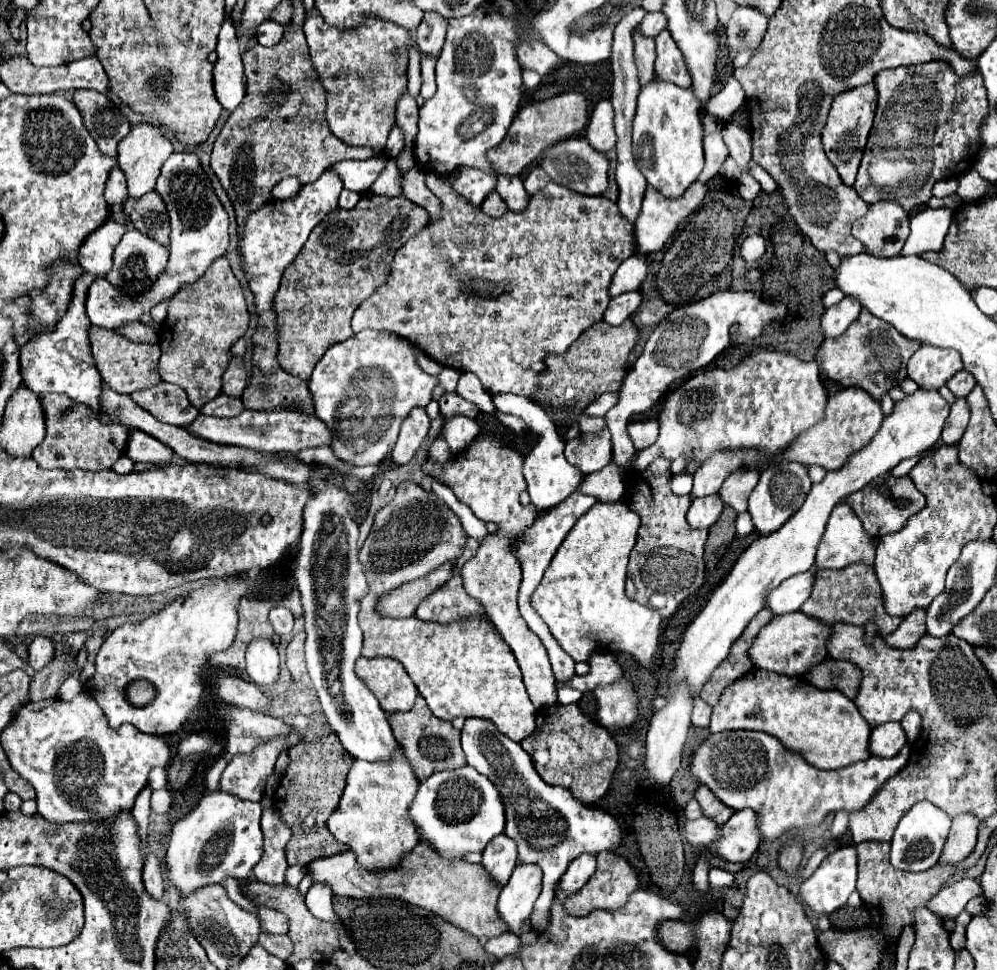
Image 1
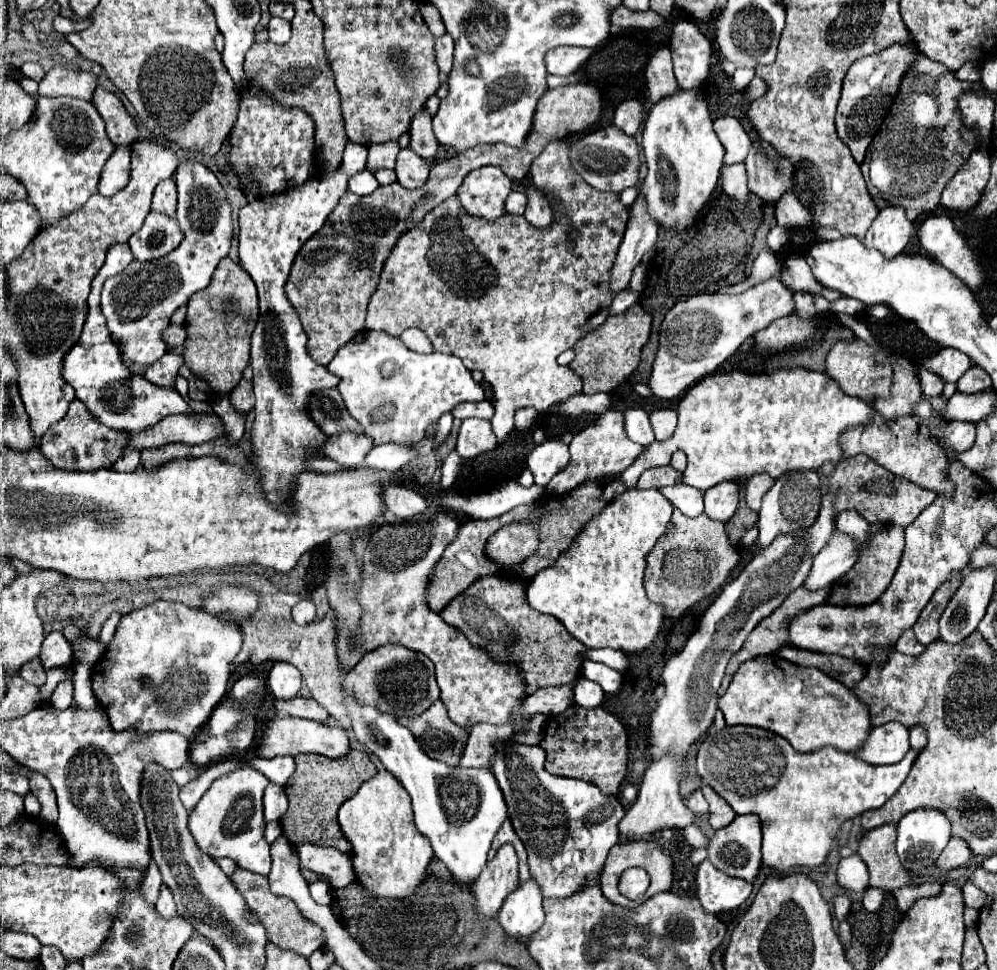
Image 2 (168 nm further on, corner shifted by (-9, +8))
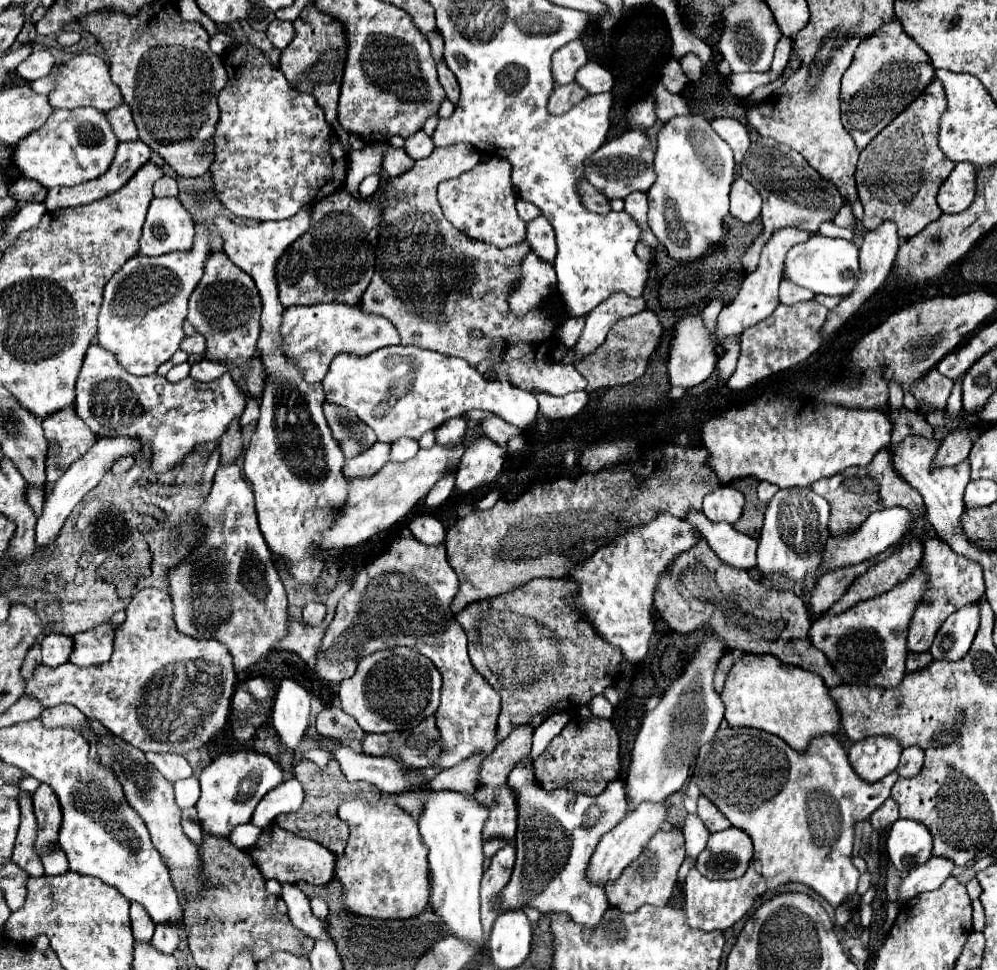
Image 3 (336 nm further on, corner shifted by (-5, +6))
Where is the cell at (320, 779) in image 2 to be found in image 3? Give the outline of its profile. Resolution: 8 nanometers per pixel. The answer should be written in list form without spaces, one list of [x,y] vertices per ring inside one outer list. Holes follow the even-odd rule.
[[[303,759],[297,767],[295,767],[295,779],[303,785],[305,791],[305,801],[301,805],[299,811],[295,813],[287,813],[287,815],[279,815],[277,817],[277,825],[291,831],[297,837],[307,837],[313,839],[317,843],[321,843],[323,847],[327,847],[329,851],[333,851],[335,855],[339,855],[345,849],[345,843],[349,839],[349,827],[345,821],[341,821],[337,817],[337,809],[345,799],[355,799],[355,793],[361,793],[361,797],[365,801],[377,801],[381,797],[381,791],[369,783],[357,781],[351,783],[345,779],[343,771],[339,769],[339,763],[333,759],[325,771],[319,771],[317,765],[313,761]]]

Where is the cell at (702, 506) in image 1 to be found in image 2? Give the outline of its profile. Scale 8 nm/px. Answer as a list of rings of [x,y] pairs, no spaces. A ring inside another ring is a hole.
[[[723,481],[705,491],[705,515],[715,521],[729,521],[739,503],[739,485]]]

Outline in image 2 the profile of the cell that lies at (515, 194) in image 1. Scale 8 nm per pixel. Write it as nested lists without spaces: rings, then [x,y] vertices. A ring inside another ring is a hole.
[[[523,183],[523,191],[527,193],[525,219],[535,227],[547,227],[553,221],[553,211],[551,205],[547,205],[547,199],[533,187],[533,183]]]

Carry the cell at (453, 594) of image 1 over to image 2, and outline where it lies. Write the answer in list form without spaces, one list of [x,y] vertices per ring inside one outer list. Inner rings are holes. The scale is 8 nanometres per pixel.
[[[495,575],[477,579],[439,615],[449,625],[461,629],[473,645],[485,647],[495,661],[519,663],[527,681],[527,693],[535,693],[539,687],[575,683],[581,677],[579,655],[587,651],[587,647],[579,645],[555,617],[529,607],[521,579],[511,581]]]

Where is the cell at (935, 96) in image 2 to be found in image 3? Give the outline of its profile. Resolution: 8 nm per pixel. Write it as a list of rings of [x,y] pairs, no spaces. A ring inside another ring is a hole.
[[[933,79],[933,83],[929,85],[929,89],[917,97],[901,115],[897,115],[863,151],[859,157],[859,165],[855,171],[855,181],[857,181],[857,191],[859,191],[859,201],[865,207],[865,217],[863,217],[863,227],[867,231],[873,231],[875,227],[879,227],[885,221],[895,221],[897,229],[899,229],[899,237],[901,239],[911,239],[915,237],[919,231],[923,231],[923,227],[927,227],[929,223],[933,223],[935,219],[939,219],[939,215],[943,213],[941,207],[937,205],[937,191],[939,185],[949,177],[949,173],[953,171],[955,163],[951,163],[943,151],[937,145],[937,131],[939,131],[939,119],[941,113],[945,111],[945,91],[939,79]]]

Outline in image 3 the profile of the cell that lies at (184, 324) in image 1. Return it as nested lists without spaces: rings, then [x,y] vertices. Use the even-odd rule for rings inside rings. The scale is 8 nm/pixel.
[[[223,251],[211,253],[205,263],[205,275],[189,299],[189,315],[187,315],[187,321],[195,327],[195,331],[207,339],[207,359],[227,363],[227,365],[249,363],[251,355],[257,349],[255,345],[259,339],[259,319],[261,319],[261,299],[259,299],[255,281],[243,269],[233,265],[231,259]]]

